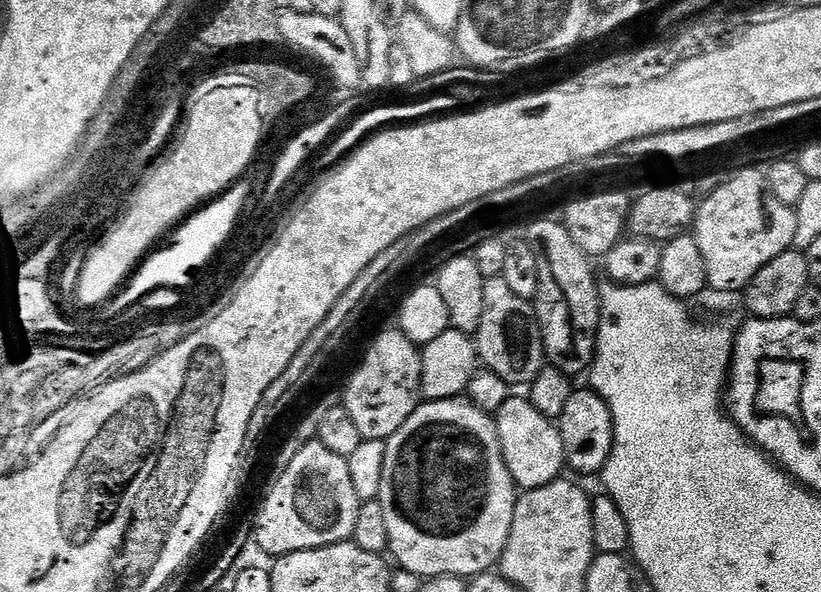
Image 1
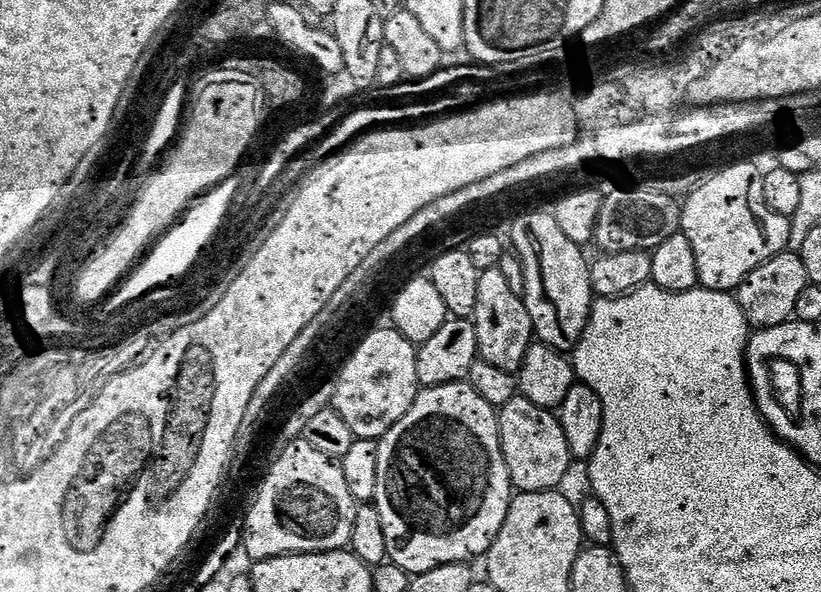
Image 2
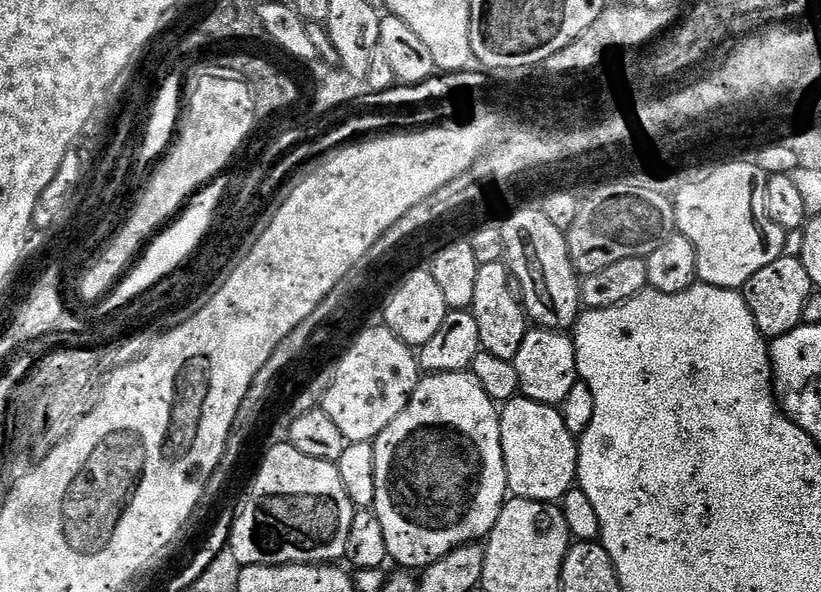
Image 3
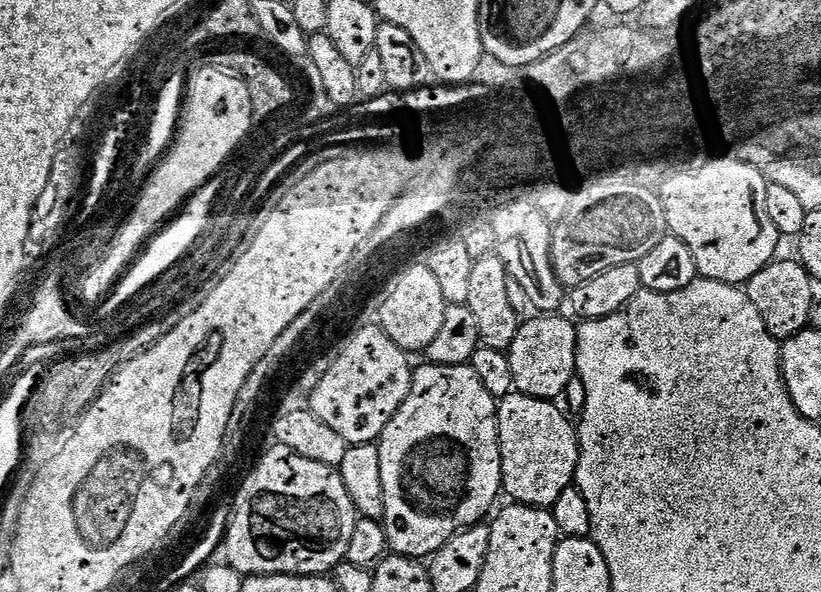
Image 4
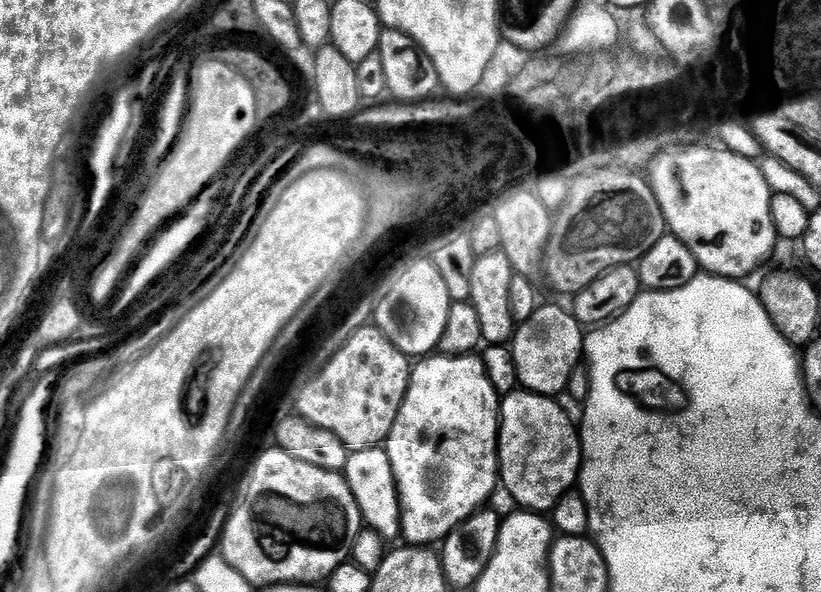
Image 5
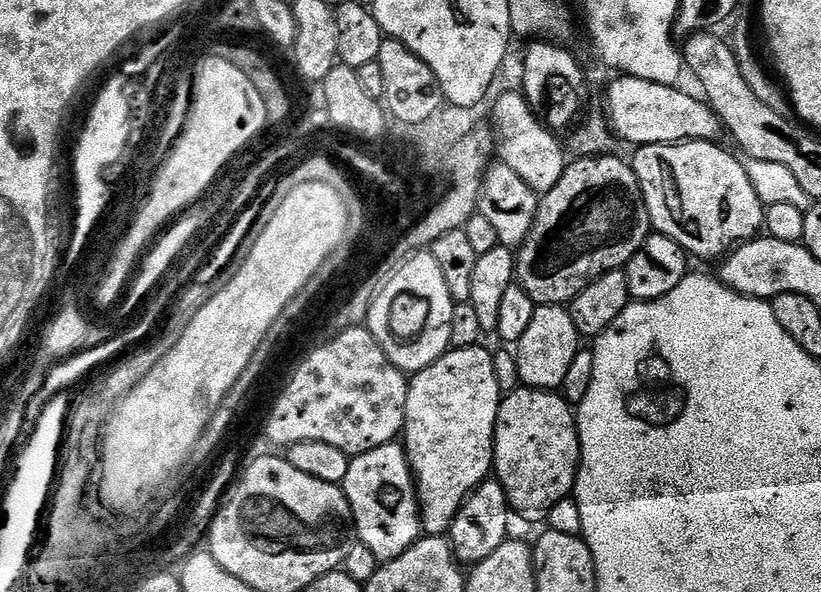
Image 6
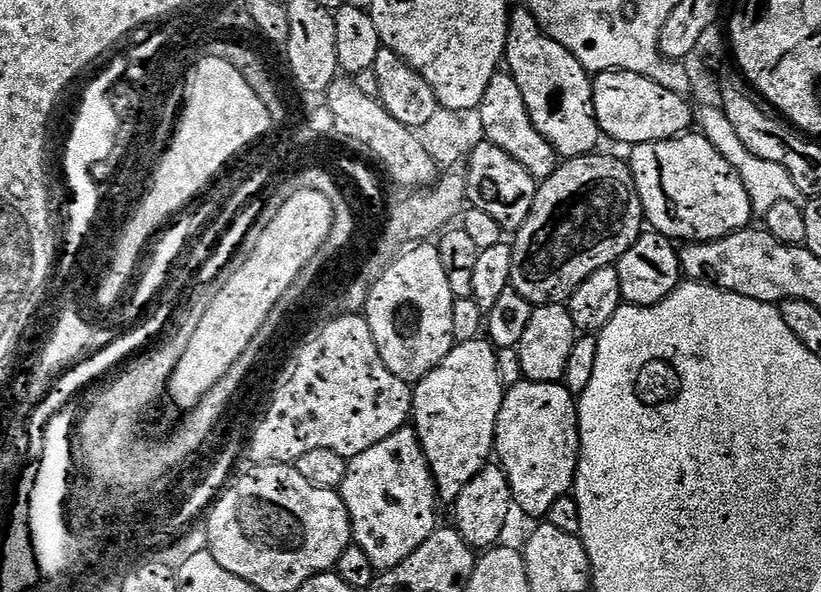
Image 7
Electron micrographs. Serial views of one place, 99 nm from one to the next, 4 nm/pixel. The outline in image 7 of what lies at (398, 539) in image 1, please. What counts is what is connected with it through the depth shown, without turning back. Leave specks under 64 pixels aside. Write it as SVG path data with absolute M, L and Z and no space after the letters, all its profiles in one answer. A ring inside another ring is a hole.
M484 338L457 343L452 353L415 385L411 419L428 454L441 501L455 502L464 487L483 468L489 467L491 460L488 459L494 456L496 427L505 391L501 357Z

